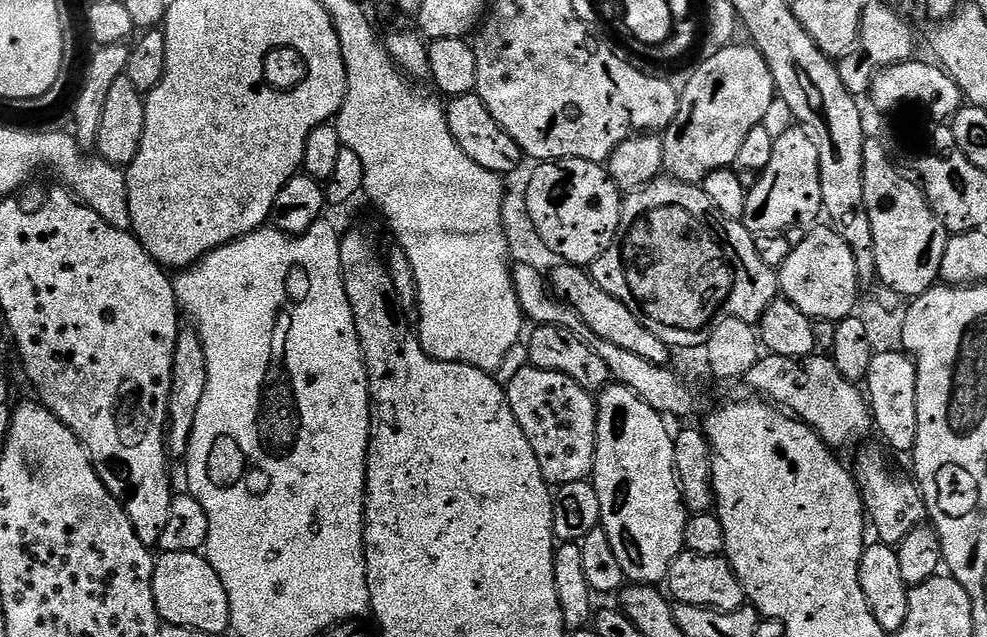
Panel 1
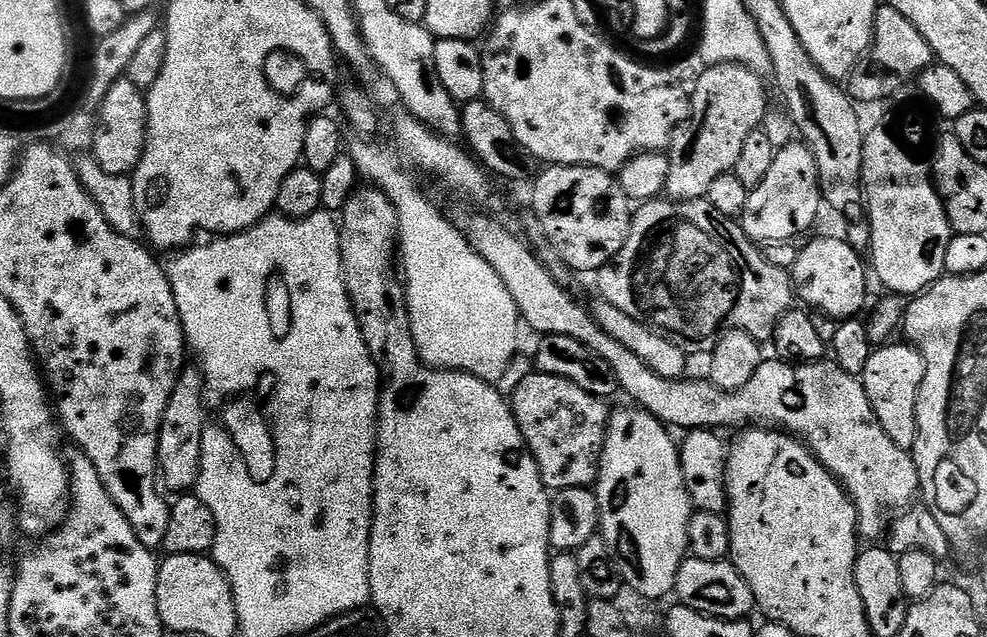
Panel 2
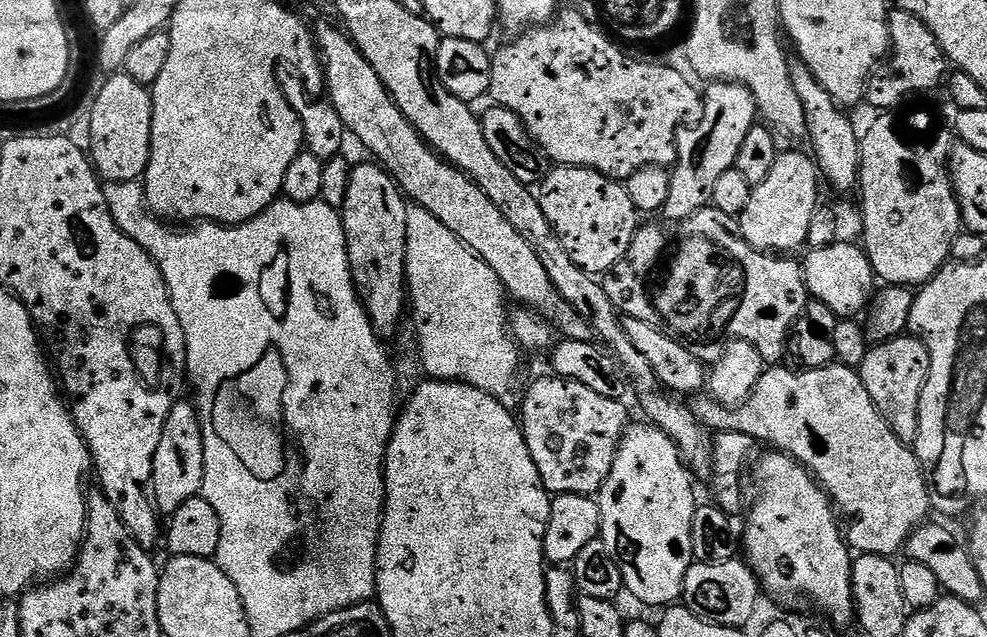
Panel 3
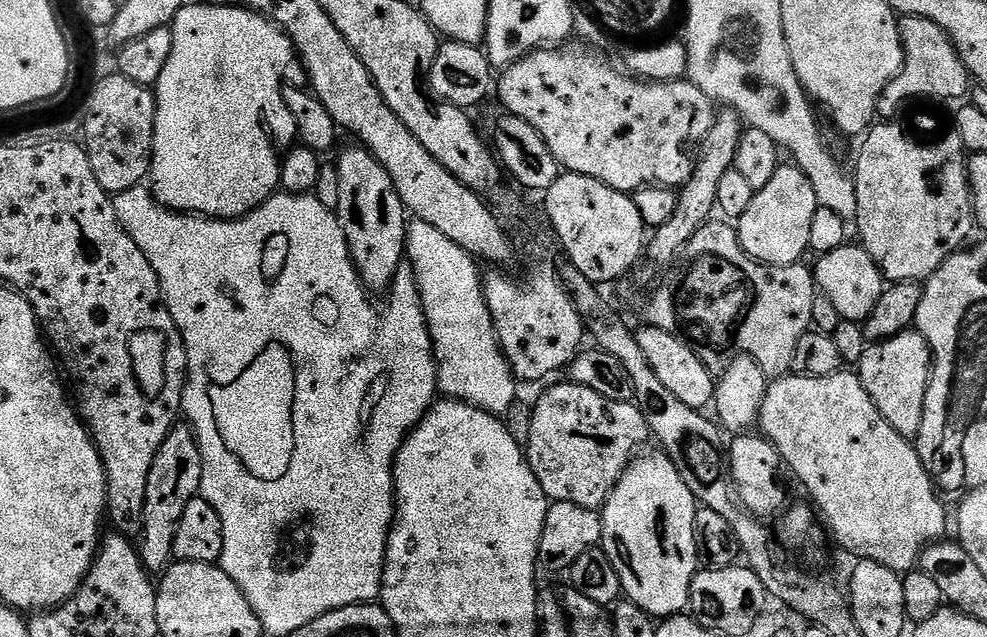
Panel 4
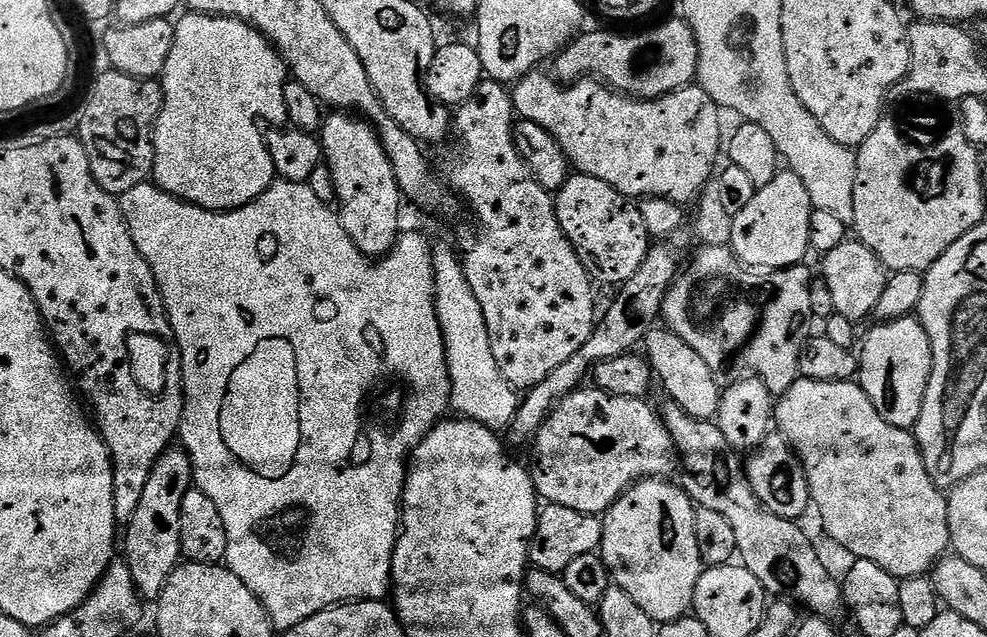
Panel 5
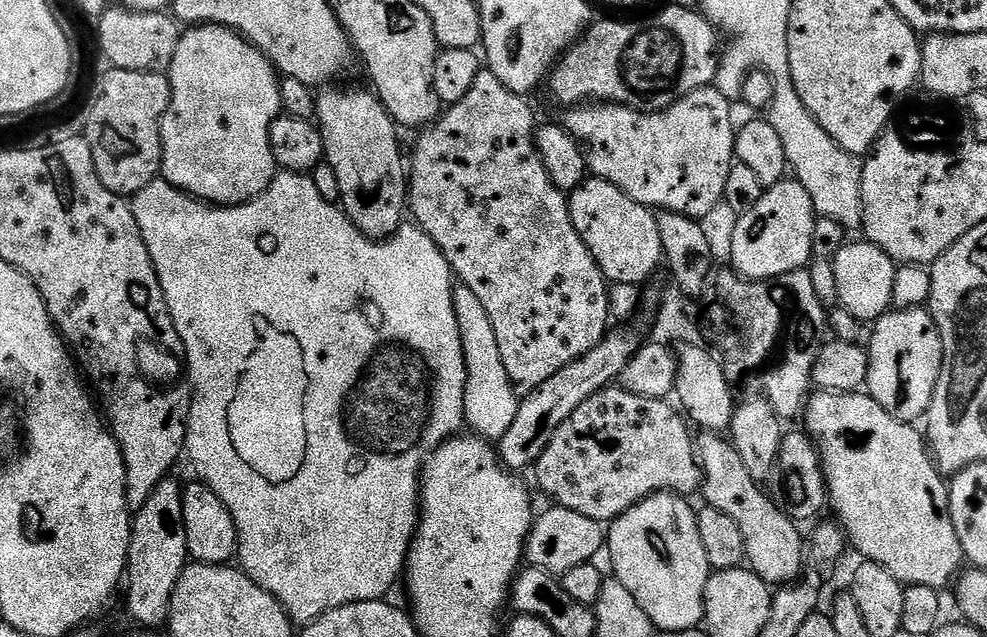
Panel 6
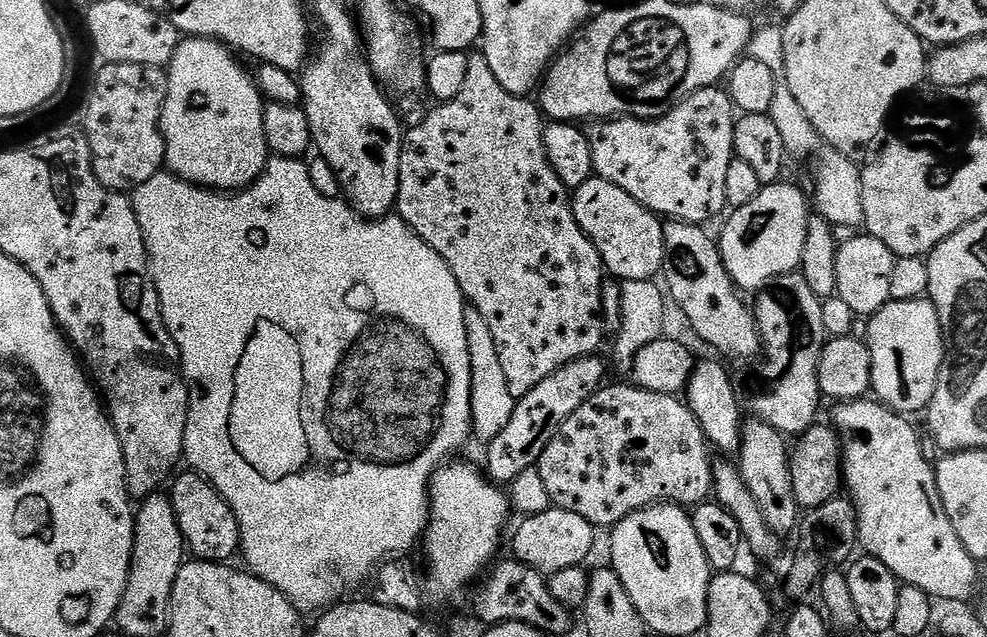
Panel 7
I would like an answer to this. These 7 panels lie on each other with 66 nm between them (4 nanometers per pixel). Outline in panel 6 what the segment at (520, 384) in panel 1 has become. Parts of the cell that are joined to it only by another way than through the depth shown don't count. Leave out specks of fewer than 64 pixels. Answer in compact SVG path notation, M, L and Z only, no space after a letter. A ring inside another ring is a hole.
M609 386L603 392L586 398L586 402L582 402L582 406L578 406L578 410L574 410L574 414L570 414L570 418L566 418L566 422L562 422L562 426L558 426L558 430L550 438L546 450L536 459L534 465L536 480L540 483L541 490L552 499L549 501L553 505L565 508L566 510L574 510L574 514L582 514L585 518L594 518L601 522L611 522L616 520L626 510L630 510L638 501L645 500L648 496L655 496L657 492L671 492L677 496L691 497L691 492L695 488L697 491L702 484L700 467L696 465L694 436L693 433L688 433L688 428L690 429L689 421L675 407L672 409L668 403L667 399L651 400L650 398L635 396L625 392L619 386Z

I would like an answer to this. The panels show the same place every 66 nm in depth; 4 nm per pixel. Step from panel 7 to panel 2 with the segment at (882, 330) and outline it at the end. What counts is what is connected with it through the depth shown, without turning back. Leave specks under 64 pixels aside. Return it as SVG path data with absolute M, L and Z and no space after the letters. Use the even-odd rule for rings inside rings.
M885 343L872 353L870 362L866 362L866 370L862 383L866 390L866 398L870 398L870 406L886 434L890 434L890 442L899 448L911 448L918 438L918 394L922 386L922 378L926 374L926 362L920 349L907 343Z

